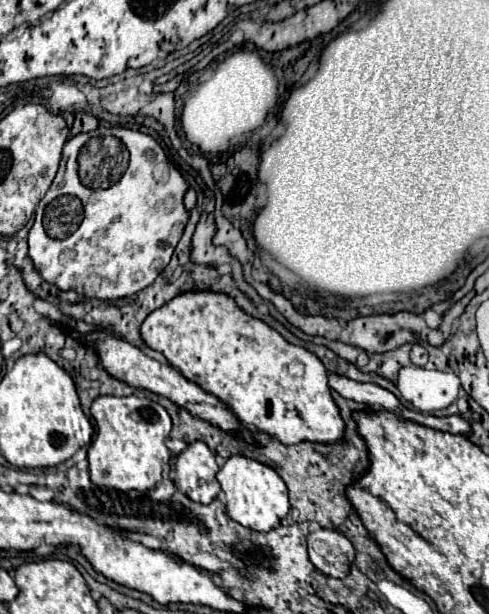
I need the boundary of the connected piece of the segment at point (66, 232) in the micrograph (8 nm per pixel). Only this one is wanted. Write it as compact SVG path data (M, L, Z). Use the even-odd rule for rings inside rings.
M99 126L67 141L63 149L63 155L67 155L65 185L53 185L47 197L39 201L35 223L28 233L28 255L35 271L61 291L77 291L89 299L115 301L149 287L169 265L189 221L189 211L183 205L187 181L167 159L161 145L157 165L157 141L151 135L125 127L109 127L109 135L117 135L129 147L129 169L105 191L81 187L81 179L77 179L77 151L81 151L85 139L98 135L105 135L105 127Z

